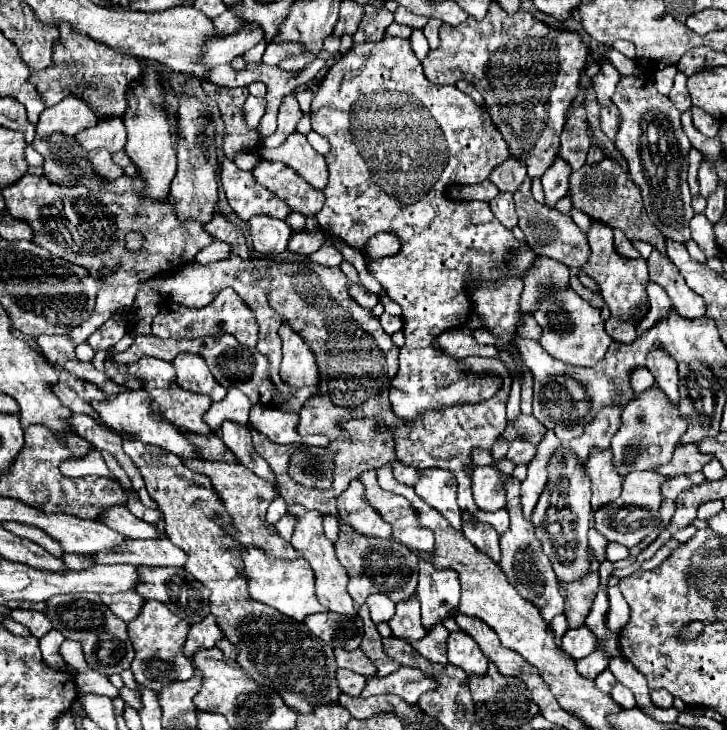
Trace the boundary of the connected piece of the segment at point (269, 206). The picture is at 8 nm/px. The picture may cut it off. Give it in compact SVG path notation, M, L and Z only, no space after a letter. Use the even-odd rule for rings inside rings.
M224 158L220 164L220 182L230 208L244 222L248 222L252 216L270 216L284 220L290 212L284 202L278 202L278 198L270 194L270 190L258 186L258 182L250 178L250 172L240 170L228 158Z

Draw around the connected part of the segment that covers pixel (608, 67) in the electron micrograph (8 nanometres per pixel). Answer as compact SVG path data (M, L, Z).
M602 58L600 72L592 78L592 86L594 86L596 96L598 96L598 100L600 100L602 106L604 106L604 104L610 104L610 94L614 94L618 80L620 80L618 70L610 64L610 60Z

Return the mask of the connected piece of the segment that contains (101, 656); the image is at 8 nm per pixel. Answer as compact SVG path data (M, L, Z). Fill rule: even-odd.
M82 592L82 594L60 594L46 602L46 618L54 624L58 632L62 632L64 638L78 640L84 650L84 658L88 666L104 676L118 674L126 668L130 668L130 662L134 658L132 642L126 634L126 622L120 618L114 618L106 606L102 606L102 600L98 594Z

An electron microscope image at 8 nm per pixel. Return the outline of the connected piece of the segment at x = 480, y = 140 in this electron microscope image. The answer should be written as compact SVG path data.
M384 36L380 42L372 42L372 44L370 42L356 44L356 46L352 46L352 50L348 54L344 54L340 60L336 60L336 64L328 70L328 74L320 82L318 92L314 94L314 100L312 100L312 130L322 134L324 138L328 138L328 142L332 146L330 154L326 156L330 178L328 178L328 186L322 190L326 200L324 200L322 210L316 214L320 230L326 236L338 238L344 244L348 244L352 248L358 248L358 250L378 232L396 234L400 244L402 244L402 248L394 256L380 258L380 260L376 260L368 266L368 270L374 274L374 278L386 288L390 298L394 302L398 302L400 308L402 308L402 320L404 320L404 330L402 332L406 336L406 344L400 348L400 370L394 376L394 380L390 382L390 404L392 404L394 414L400 416L400 418L406 418L406 420L414 420L416 416L420 416L428 410L442 410L442 408L448 408L448 406L478 404L478 402L490 400L502 388L502 376L496 376L496 374L490 374L490 372L464 370L456 358L450 358L442 348L436 346L436 338L446 330L454 330L454 328L460 328L462 324L466 324L466 320L470 318L472 308L474 308L472 298L470 298L468 292L472 290L472 286L476 282L498 282L506 276L522 278L532 268L532 264L536 262L534 250L526 242L518 240L508 228L504 228L498 222L498 218L492 214L488 202L458 202L458 200L452 200L446 192L446 188L454 186L454 184L468 184L468 182L478 184L478 182L486 180L496 166L500 166L502 162L506 162L510 158L508 144L504 142L500 130L488 118L484 108L478 102L474 102L470 96L466 96L464 92L460 92L456 86L440 86L440 84L432 84L430 80L426 80L426 76L422 72L422 66L420 66L420 60L416 58L416 54L410 48L410 42L402 40L402 38L390 38L390 36Z

